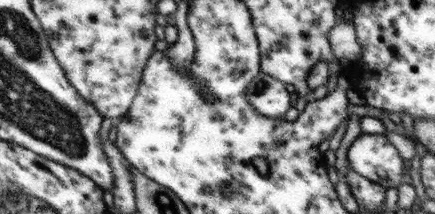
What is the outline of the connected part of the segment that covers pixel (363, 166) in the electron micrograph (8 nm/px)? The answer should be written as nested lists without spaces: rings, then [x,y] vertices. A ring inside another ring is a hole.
[[[360,133],[348,146],[346,159],[350,168],[372,183],[386,189],[400,184],[402,158],[384,135]]]

